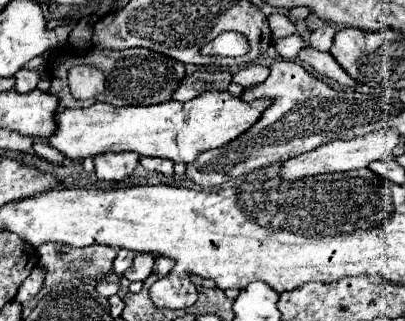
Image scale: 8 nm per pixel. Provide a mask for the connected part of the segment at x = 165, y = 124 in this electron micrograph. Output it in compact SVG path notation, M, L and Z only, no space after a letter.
M206 92L190 102L176 102L176 100L168 100L164 104L156 104L156 106L106 106L106 104L92 104L90 108L64 108L58 112L56 116L56 124L58 130L52 138L48 138L48 142L58 148L60 152L64 152L66 156L70 156L72 160L82 160L86 156L98 156L104 152L138 152L140 156L160 156L160 158L168 158L172 162L194 162L198 158L198 154L206 152L206 150L214 150L214 148L222 148L228 142L236 140L238 136L242 136L248 128L252 128L262 112L272 104L270 98L258 98L252 102L244 102L242 98L236 98L228 92Z

